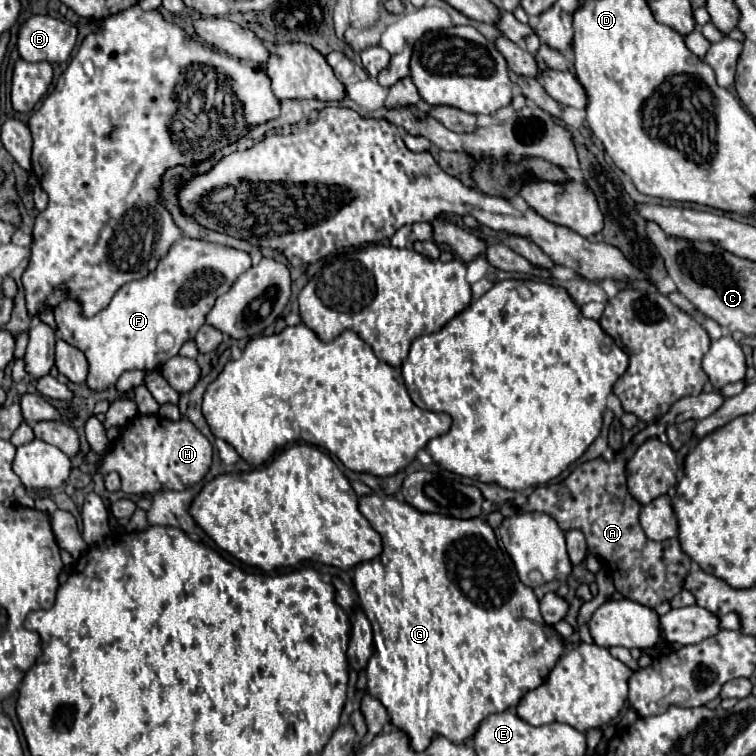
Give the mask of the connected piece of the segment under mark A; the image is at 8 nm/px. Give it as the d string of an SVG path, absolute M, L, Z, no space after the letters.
M719 390L707 394L701 392L699 396L687 396L671 406L671 410L655 422L639 432L633 442L627 446L627 450L619 452L611 462L603 458L589 460L581 466L577 466L563 482L559 484L545 484L537 486L533 494L527 498L527 504L519 508L519 512L545 512L557 520L561 530L571 530L579 528L585 534L589 552L597 554L607 570L611 572L611 578L615 582L617 592L621 592L625 598L639 602L643 606L655 608L661 602L669 602L675 594L681 592L683 588L683 578L691 570L691 560L689 556L681 550L681 544L677 538L663 540L663 542L653 542L647 540L637 512L641 512L639 502L629 494L627 490L627 476L625 476L625 460L635 452L635 448L651 438L659 436L671 424L685 422L685 420L701 420L713 414L715 410L721 408L725 402L723 394Z

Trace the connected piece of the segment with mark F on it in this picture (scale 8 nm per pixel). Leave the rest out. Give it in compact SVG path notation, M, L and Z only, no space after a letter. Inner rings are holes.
M183 236L171 246L167 256L163 260L159 260L159 264L153 272L149 272L141 280L133 280L133 282L127 282L125 286L121 286L119 292L113 296L111 304L105 310L97 312L95 316L85 318L81 314L81 302L77 298L63 300L55 308L55 324L59 328L59 330L55 330L57 338L65 340L67 344L73 344L75 348L79 348L87 356L87 362L89 362L87 386L91 390L101 392L101 390L113 386L123 372L153 370L153 368L163 366L169 358L173 358L179 352L179 348L183 346L183 342L193 338L197 334L197 330L205 324L205 316L215 306L215 300L219 296L223 296L225 292L229 292L231 286L235 284L237 276L243 274L247 268L251 268L251 256L243 250ZM163 332L173 336L173 348L171 350L161 350L157 346L157 338Z

